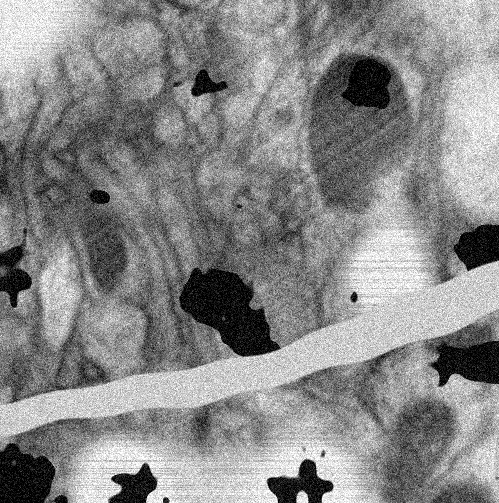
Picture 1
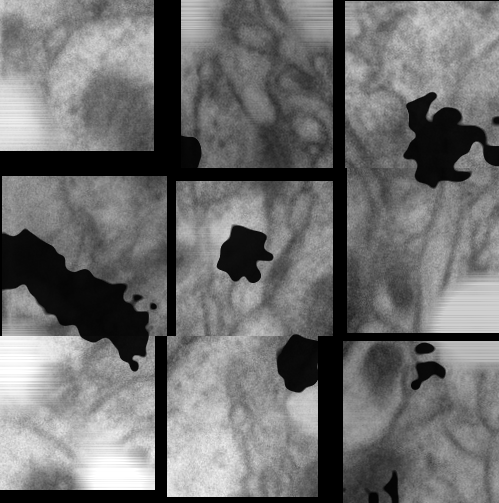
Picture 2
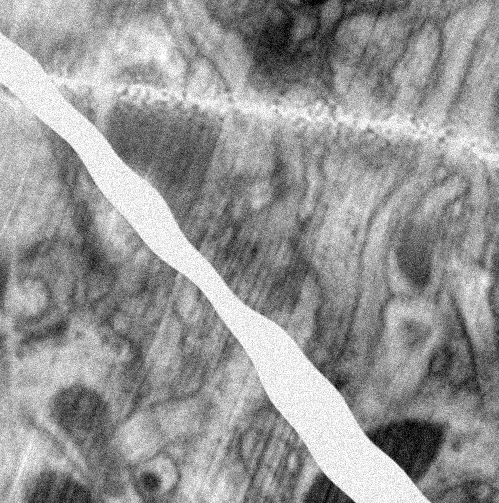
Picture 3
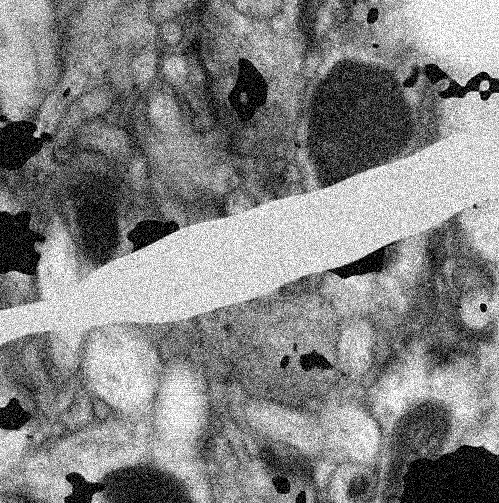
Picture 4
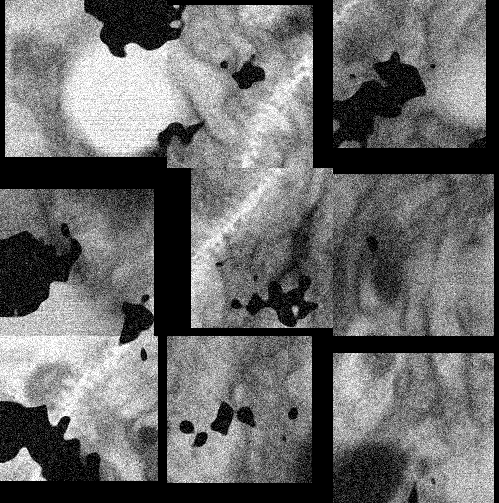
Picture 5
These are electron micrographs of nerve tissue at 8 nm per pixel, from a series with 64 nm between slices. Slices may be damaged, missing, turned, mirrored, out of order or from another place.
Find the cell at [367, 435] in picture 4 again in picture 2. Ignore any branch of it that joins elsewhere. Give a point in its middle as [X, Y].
[111, 424]

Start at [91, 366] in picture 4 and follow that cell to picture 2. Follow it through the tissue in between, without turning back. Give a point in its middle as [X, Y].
[367, 394]

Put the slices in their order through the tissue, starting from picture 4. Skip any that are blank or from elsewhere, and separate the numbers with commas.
4, 1, 3, 5, 2

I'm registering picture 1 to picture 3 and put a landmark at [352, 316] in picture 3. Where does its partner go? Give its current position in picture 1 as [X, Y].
[178, 323]

